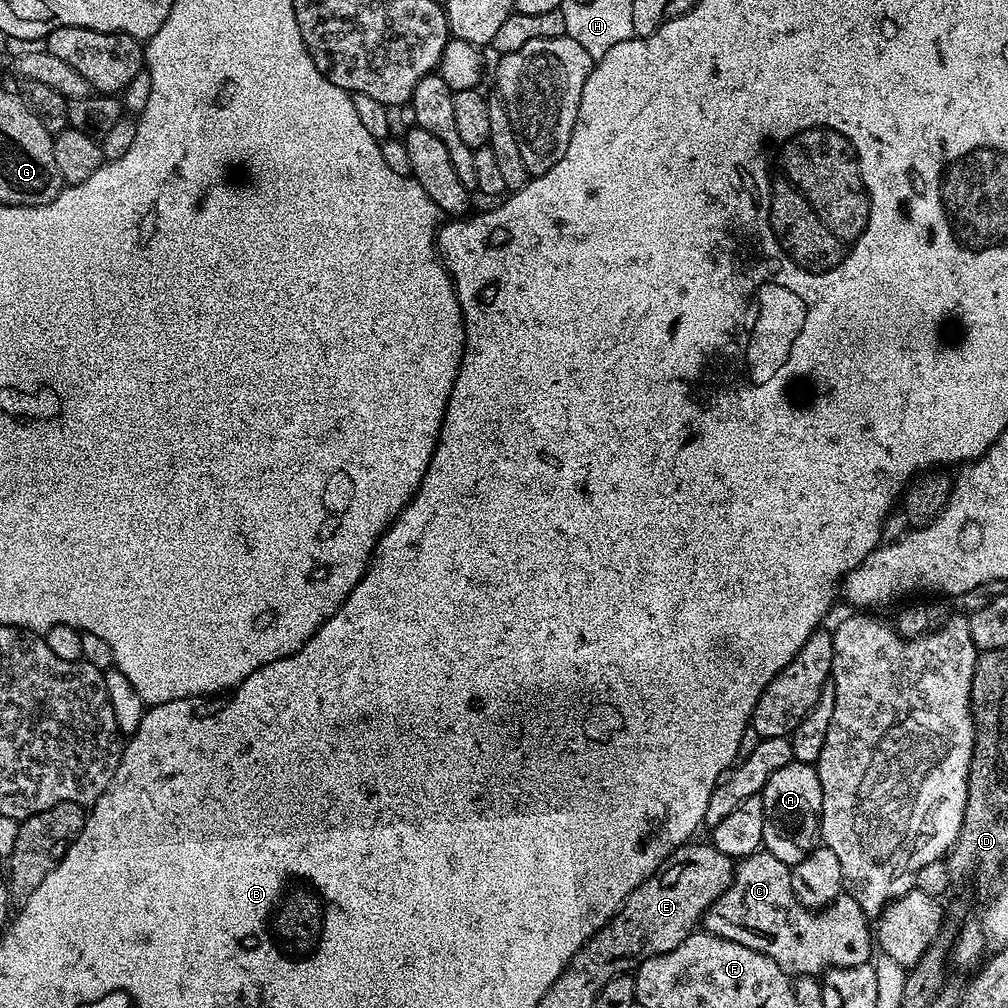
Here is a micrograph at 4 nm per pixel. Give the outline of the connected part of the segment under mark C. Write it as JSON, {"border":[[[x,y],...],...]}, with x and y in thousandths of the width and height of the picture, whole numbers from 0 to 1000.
{"border":[[[755,843],[729,858],[725,879],[702,900],[696,921],[705,929],[752,942],[789,970],[813,969],[822,960],[858,959],[867,948],[867,921],[861,917],[863,911],[855,899],[840,887],[830,889],[813,903],[798,900],[788,887],[785,860]]]}

